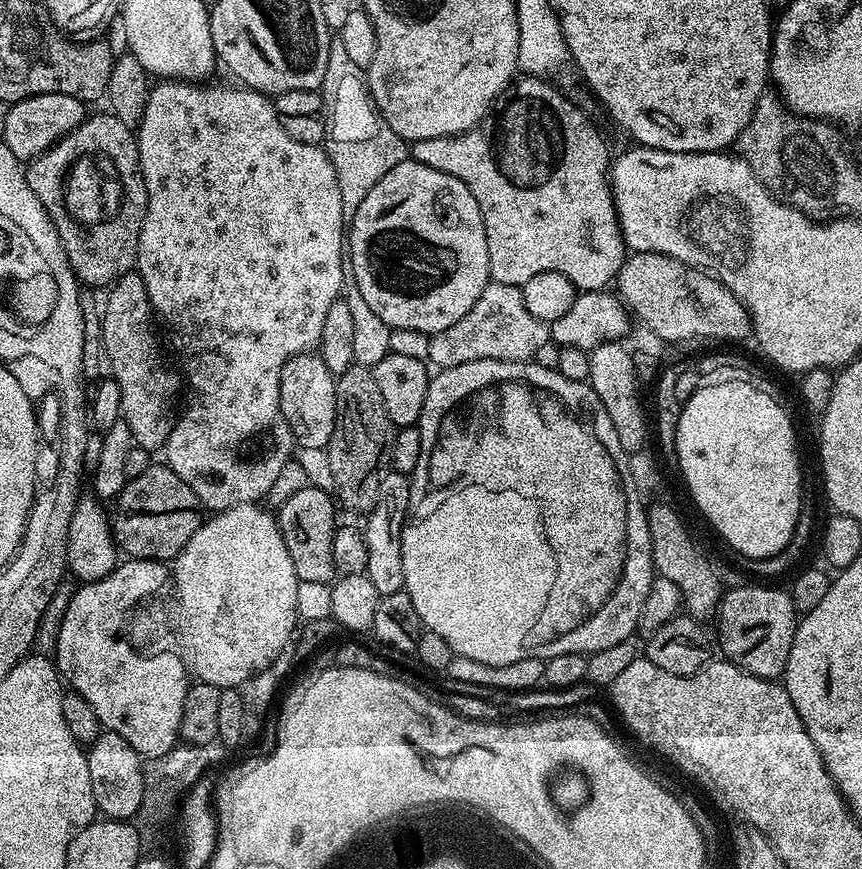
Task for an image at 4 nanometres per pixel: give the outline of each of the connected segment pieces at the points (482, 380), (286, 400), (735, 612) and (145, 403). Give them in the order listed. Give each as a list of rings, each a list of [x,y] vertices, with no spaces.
[[[479,360],[479,361],[478,361],[478,362],[466,362],[466,363],[465,363],[465,364],[463,364],[463,365],[462,365],[462,366],[454,366],[454,367],[453,367],[453,368],[442,368],[442,369],[439,369],[439,371],[437,371],[437,372],[436,372],[436,373],[435,373],[435,375],[433,375],[433,376],[432,376],[432,377],[431,377],[431,379],[429,379],[429,382],[428,382],[428,389],[427,389],[427,390],[426,390],[426,402],[425,402],[425,403],[424,403],[424,405],[423,405],[423,406],[422,406],[422,414],[421,414],[421,415],[420,415],[420,418],[419,418],[419,421],[418,421],[418,427],[419,427],[419,430],[420,430],[420,433],[421,433],[421,434],[422,434],[422,458],[418,458],[418,466],[417,466],[417,467],[416,467],[416,469],[415,469],[415,470],[413,470],[413,472],[412,472],[412,475],[411,475],[411,477],[410,477],[410,483],[411,483],[411,486],[412,486],[412,489],[411,489],[411,490],[410,490],[410,502],[409,502],[409,503],[408,503],[408,517],[407,517],[407,518],[405,518],[405,519],[404,519],[404,529],[403,529],[403,530],[402,530],[402,570],[403,570],[403,571],[404,571],[404,591],[405,591],[405,592],[408,592],[408,593],[409,593],[409,594],[410,594],[410,602],[414,602],[414,610],[418,610],[418,618],[419,618],[419,619],[420,619],[420,623],[421,623],[421,625],[423,625],[423,627],[424,627],[424,628],[425,628],[425,629],[427,629],[427,631],[429,631],[429,632],[433,632],[433,633],[434,633],[434,634],[438,634],[438,638],[446,638],[446,642],[447,642],[447,643],[448,643],[448,644],[449,644],[449,645],[450,645],[450,646],[451,646],[451,647],[452,647],[452,651],[453,651],[453,653],[455,653],[455,655],[457,655],[457,656],[465,656],[465,657],[466,657],[466,658],[474,658],[474,662],[486,662],[486,666],[510,666],[510,662],[522,662],[522,658],[538,658],[538,659],[539,659],[539,660],[542,660],[542,661],[546,661],[546,660],[549,660],[549,659],[550,659],[550,658],[554,658],[554,657],[555,657],[555,656],[557,656],[557,655],[558,655],[558,654],[591,654],[591,653],[593,653],[593,652],[597,652],[597,651],[598,651],[598,650],[606,650],[606,646],[618,646],[618,645],[619,645],[619,644],[623,644],[623,643],[625,643],[625,642],[628,642],[628,641],[631,641],[631,640],[632,640],[632,639],[633,639],[633,637],[632,637],[632,636],[634,636],[634,633],[635,633],[635,632],[636,632],[636,627],[637,627],[637,626],[638,626],[638,616],[596,616],[596,614],[600,614],[600,610],[602,610],[602,608],[604,608],[604,606],[606,606],[606,604],[608,604],[608,602],[610,602],[610,600],[612,600],[612,596],[614,596],[614,594],[616,594],[616,592],[618,592],[618,588],[620,588],[620,582],[622,582],[622,578],[624,578],[624,572],[626,572],[626,560],[628,560],[628,540],[630,540],[630,530],[628,530],[628,518],[630,518],[630,494],[632,494],[632,492],[630,492],[630,490],[635,490],[635,489],[636,489],[636,488],[628,488],[628,482],[626,482],[626,478],[624,478],[624,472],[622,472],[622,470],[620,470],[620,468],[618,468],[618,464],[616,464],[616,460],[614,460],[614,456],[612,456],[612,435],[614,435],[614,433],[615,433],[615,432],[616,432],[616,431],[615,431],[615,430],[614,430],[614,422],[609,422],[609,424],[604,424],[604,415],[605,415],[605,414],[606,414],[606,406],[602,406],[602,405],[601,405],[601,404],[600,404],[600,399],[598,399],[598,398],[597,398],[597,397],[596,397],[596,392],[595,392],[595,391],[594,391],[594,390],[593,390],[593,389],[592,389],[592,385],[591,385],[591,384],[589,384],[589,383],[587,383],[587,382],[585,382],[585,381],[583,381],[583,380],[571,380],[571,379],[570,379],[570,378],[562,378],[562,374],[561,374],[561,373],[560,373],[560,372],[557,372],[557,371],[556,371],[556,369],[555,369],[555,367],[552,367],[552,366],[548,366],[548,368],[543,368],[543,366],[542,366],[542,365],[540,365],[540,364],[536,364],[536,363],[540,363],[540,362],[521,362],[521,361],[519,361],[519,360]]]
[[[300,353],[288,360],[280,376],[279,408],[299,447],[327,447],[336,425],[336,381],[317,353]]]
[[[738,586],[728,589],[721,595],[720,606],[717,608],[716,632],[720,635],[720,648],[725,657],[733,664],[754,674],[763,680],[776,680],[783,677],[786,662],[790,658],[790,646],[794,646],[794,634],[798,623],[798,613],[793,606],[791,595],[784,589],[768,586]]]
[[[133,270],[121,276],[115,284],[107,289],[106,295],[108,295],[108,301],[104,300],[102,304],[101,342],[107,367],[112,367],[111,375],[122,390],[120,414],[126,422],[126,426],[130,426],[133,445],[155,453],[157,450],[163,449],[174,423],[172,403],[176,400],[176,380],[168,373],[168,368],[164,365],[164,356],[160,353],[160,344],[156,341],[155,330],[152,329],[152,320],[154,324],[152,303],[146,294],[146,286],[142,282],[139,272]]]

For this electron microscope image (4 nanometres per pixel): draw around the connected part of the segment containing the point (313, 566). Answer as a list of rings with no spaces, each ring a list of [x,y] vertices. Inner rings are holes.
[[[311,486],[298,490],[298,494],[286,498],[286,502],[278,506],[282,538],[285,539],[299,581],[332,584],[337,579],[338,573],[332,554],[332,543],[338,527],[335,507],[337,505],[327,491]]]

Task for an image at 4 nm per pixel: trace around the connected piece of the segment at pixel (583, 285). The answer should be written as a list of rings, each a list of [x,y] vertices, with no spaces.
[[[521,75],[501,92],[500,97],[492,104],[492,109],[483,116],[469,132],[460,132],[456,136],[442,138],[426,138],[415,141],[410,148],[411,159],[422,162],[422,166],[430,166],[434,170],[442,170],[442,174],[450,174],[462,182],[474,194],[474,202],[478,202],[478,210],[482,210],[482,218],[486,226],[486,246],[490,254],[489,277],[498,284],[515,284],[523,286],[534,278],[534,274],[557,272],[566,274],[570,282],[580,292],[599,292],[607,289],[616,279],[626,259],[626,245],[622,238],[620,219],[616,213],[616,200],[612,196],[610,183],[610,155],[604,136],[592,125],[592,120],[576,104],[571,104],[556,88],[551,88],[547,79],[539,76]]]

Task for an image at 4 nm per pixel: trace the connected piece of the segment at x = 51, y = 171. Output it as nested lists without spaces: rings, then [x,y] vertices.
[[[103,111],[98,113],[97,116],[89,115],[73,132],[61,138],[54,147],[47,148],[40,156],[33,158],[26,168],[30,190],[38,196],[38,202],[42,202],[42,206],[50,214],[54,226],[56,228],[62,228],[64,234],[68,234],[74,228],[74,224],[62,224],[60,222],[58,225],[58,220],[62,220],[62,214],[64,212],[74,212],[74,210],[70,210],[70,204],[62,204],[62,174],[66,170],[66,164],[76,154],[86,154],[86,152],[96,152],[96,150],[102,150],[106,154],[112,154],[112,158],[116,160],[116,164],[118,164],[118,168],[122,172],[124,184],[126,184],[126,204],[124,204],[124,210],[122,210],[118,222],[114,226],[96,228],[96,234],[98,236],[104,234],[104,238],[106,238],[106,234],[110,230],[114,230],[114,228],[130,228],[130,226],[142,224],[148,213],[146,182],[140,169],[140,151],[135,143],[133,129],[127,128],[122,122],[118,122],[118,118],[112,115],[111,111]]]

